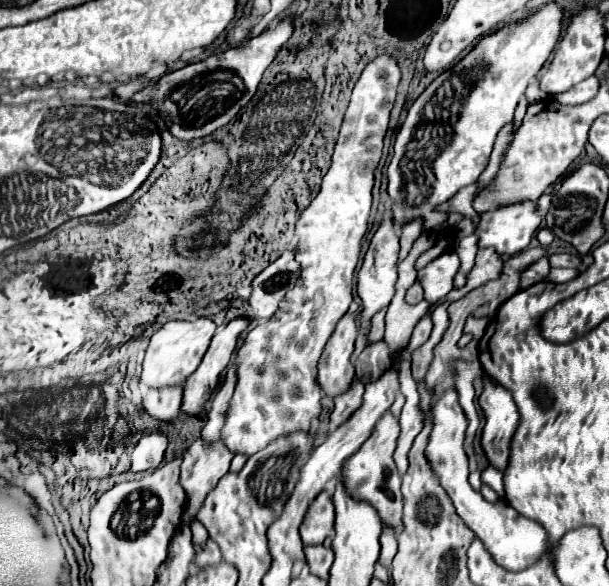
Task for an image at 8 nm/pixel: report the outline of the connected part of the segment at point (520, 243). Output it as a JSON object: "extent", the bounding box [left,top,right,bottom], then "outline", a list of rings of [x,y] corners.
{"extent":[480,203,540,255],"outline":[[[534,203],[502,207],[480,217],[480,247],[494,247],[500,255],[524,251],[540,227],[540,215]]]}

